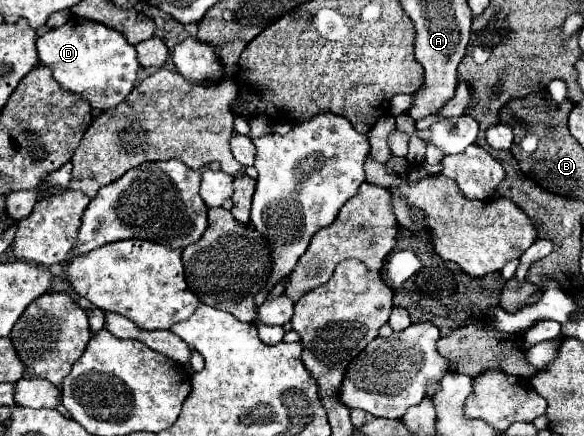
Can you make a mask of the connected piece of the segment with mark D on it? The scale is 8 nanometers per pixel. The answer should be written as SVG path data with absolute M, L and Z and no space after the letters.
M71 16L69 24L51 28L39 36L37 50L41 64L51 68L55 80L63 88L79 94L95 110L117 108L135 86L139 70L135 48L127 44L123 34L93 20Z

